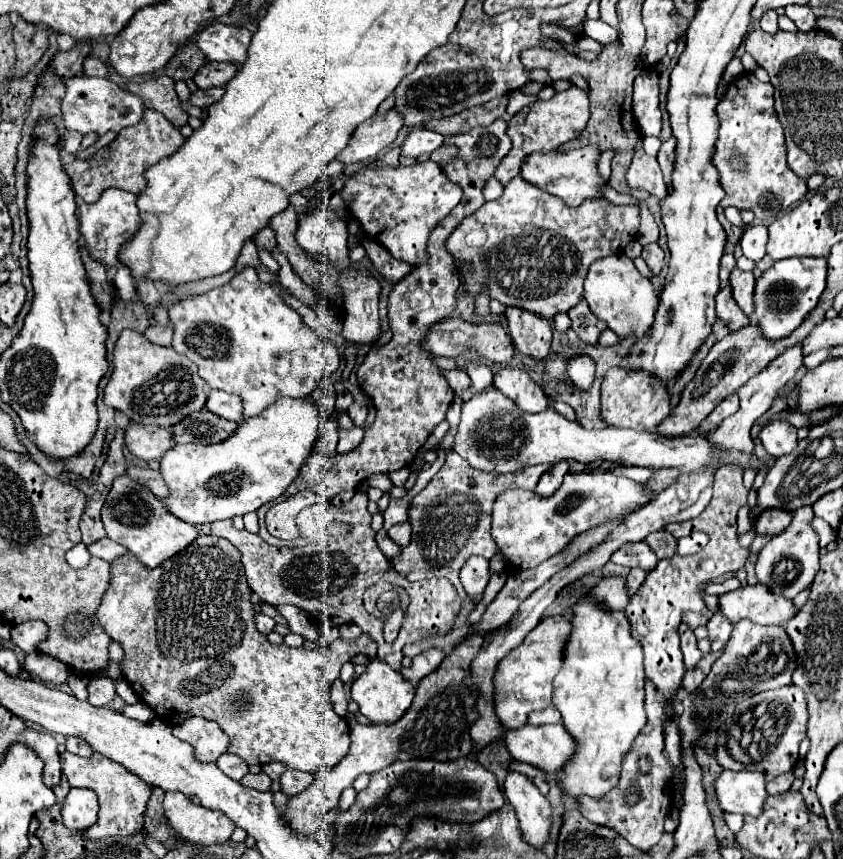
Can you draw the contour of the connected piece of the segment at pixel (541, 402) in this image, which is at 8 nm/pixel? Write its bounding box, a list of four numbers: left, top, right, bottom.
[494,367,548,413]

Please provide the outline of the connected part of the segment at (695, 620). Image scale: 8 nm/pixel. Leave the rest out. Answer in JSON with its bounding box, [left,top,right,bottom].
[682,609,714,629]

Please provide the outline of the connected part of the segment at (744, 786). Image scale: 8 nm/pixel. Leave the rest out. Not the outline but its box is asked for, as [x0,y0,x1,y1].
[716,771,768,817]

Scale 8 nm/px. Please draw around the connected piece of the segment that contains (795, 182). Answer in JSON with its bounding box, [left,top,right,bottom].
[714,73,808,221]

